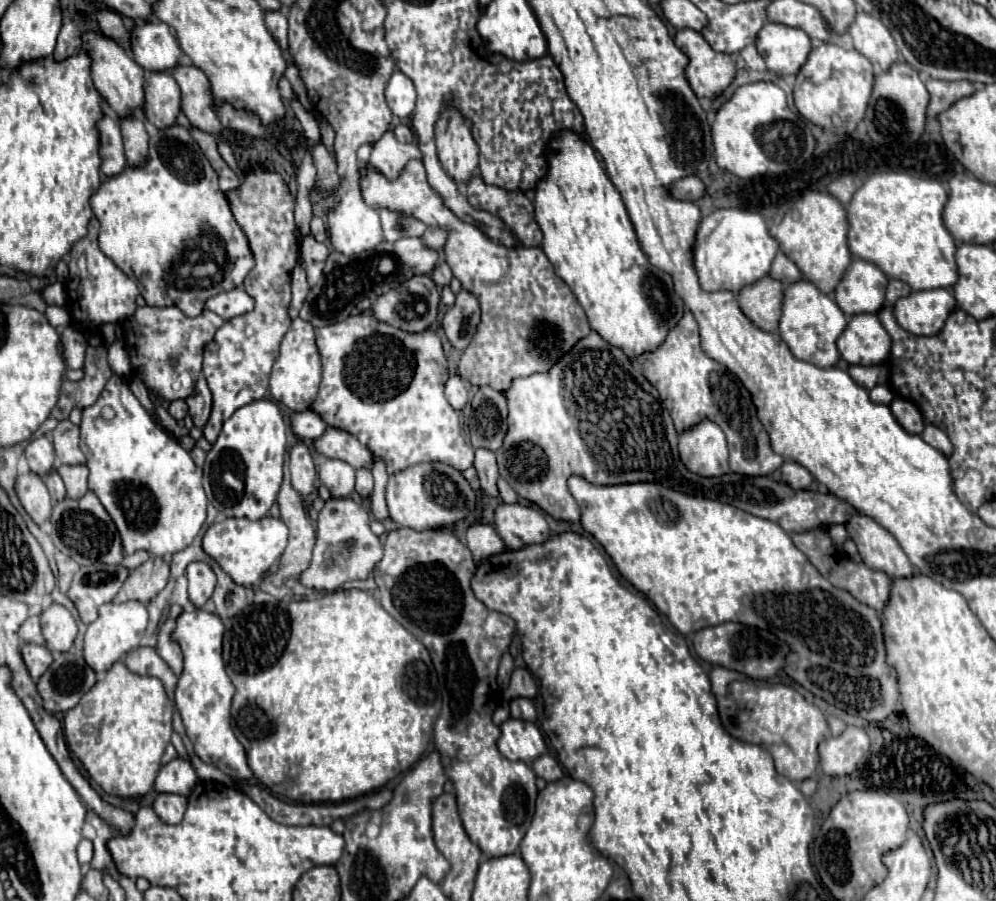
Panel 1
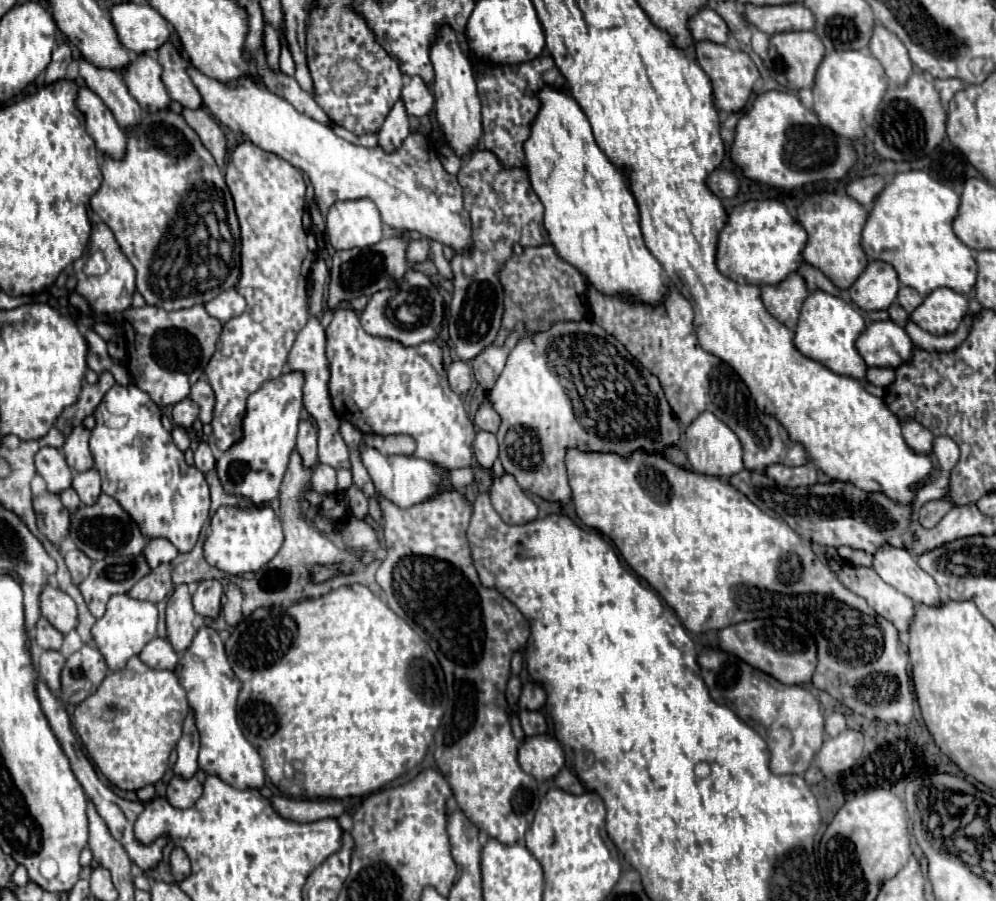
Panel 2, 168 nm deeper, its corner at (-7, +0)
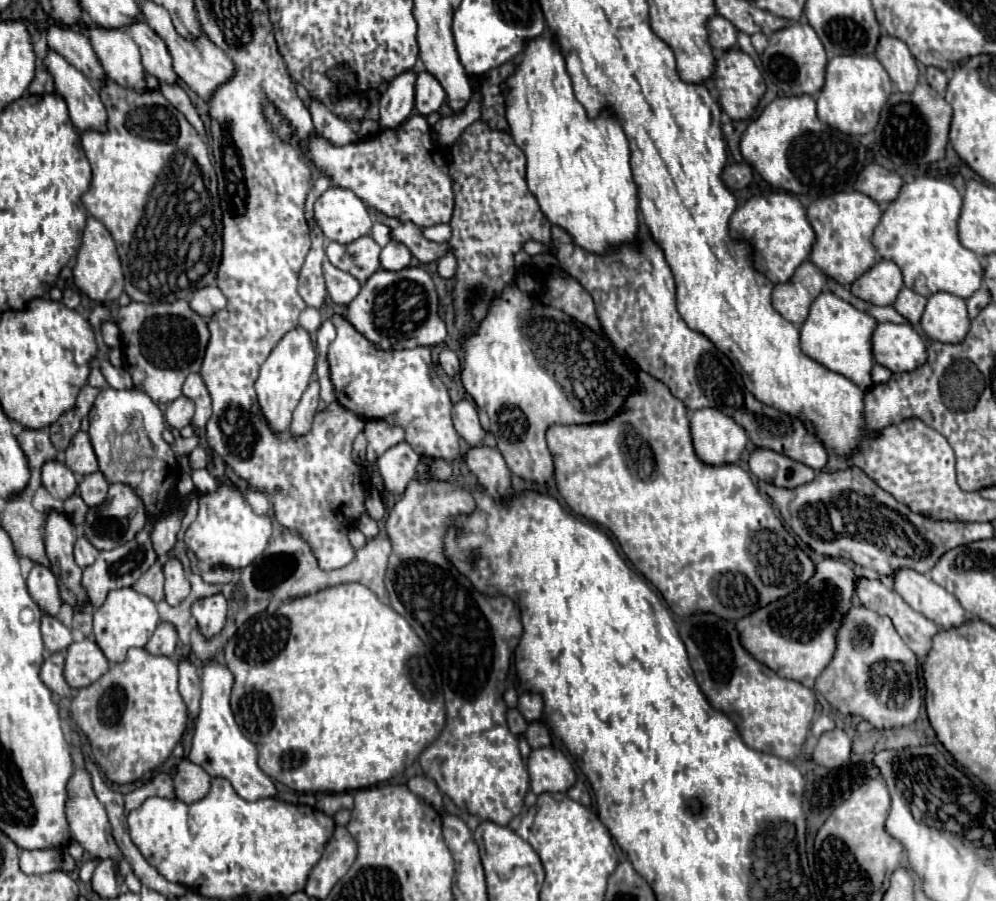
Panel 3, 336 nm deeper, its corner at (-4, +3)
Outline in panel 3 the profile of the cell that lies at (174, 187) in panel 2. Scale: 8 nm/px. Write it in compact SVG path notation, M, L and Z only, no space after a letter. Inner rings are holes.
M107 80L107 86L101 90L101 100L109 114L109 128L103 134L83 132L81 144L93 168L93 180L91 188L81 196L81 202L115 236L125 272L125 292L131 300L149 304L169 304L179 298L191 300L189 294L215 284L223 258L223 214L207 144L163 94L137 94Z

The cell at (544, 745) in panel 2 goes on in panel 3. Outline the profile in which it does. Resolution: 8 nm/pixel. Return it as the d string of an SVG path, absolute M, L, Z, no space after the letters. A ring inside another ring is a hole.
M555 746L535 748L525 760L531 776L531 790L543 792L565 792L575 784L575 772L565 754Z

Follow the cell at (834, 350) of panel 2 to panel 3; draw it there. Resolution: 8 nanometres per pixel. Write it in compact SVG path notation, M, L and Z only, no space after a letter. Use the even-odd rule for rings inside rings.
M825 290L813 300L809 308L809 316L801 326L801 350L815 362L827 366L829 370L837 374L843 374L845 378L855 382L861 390L869 390L873 386L871 382L873 330L875 330L875 320L871 316L867 316L865 312L859 312L849 302Z

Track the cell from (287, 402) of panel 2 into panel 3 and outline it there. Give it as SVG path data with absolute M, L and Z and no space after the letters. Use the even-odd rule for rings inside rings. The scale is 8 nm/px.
M297 326L295 330L287 332L279 340L279 344L273 348L269 358L261 366L259 378L255 382L261 414L275 434L285 434L289 430L293 410L295 410L295 406L299 404L299 398L303 396L303 392L309 386L313 370L315 370L315 346L309 338L309 332L301 326Z

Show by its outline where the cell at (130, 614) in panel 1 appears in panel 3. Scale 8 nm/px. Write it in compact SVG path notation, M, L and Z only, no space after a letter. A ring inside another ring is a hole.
M119 588L119 590L111 590L105 604L95 610L93 634L105 658L111 664L117 664L123 662L129 648L143 648L151 638L151 634L155 632L157 624L159 624L159 616L153 600L149 600L143 594L137 594L133 588Z

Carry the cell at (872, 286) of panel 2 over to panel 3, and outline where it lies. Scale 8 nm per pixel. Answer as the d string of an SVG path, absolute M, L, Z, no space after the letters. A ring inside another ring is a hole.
M879 260L851 284L851 294L877 306L889 306L895 302L901 288L903 278L899 266L889 260Z

